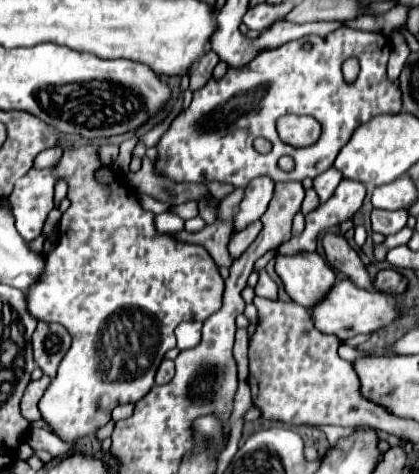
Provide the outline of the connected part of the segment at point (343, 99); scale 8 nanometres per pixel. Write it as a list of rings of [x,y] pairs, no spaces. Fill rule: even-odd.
[[[347,26],[331,32],[327,38],[307,36],[265,50],[247,66],[227,70],[221,80],[211,78],[205,88],[193,94],[191,106],[171,122],[157,144],[157,170],[175,182],[217,180],[239,188],[245,188],[257,176],[273,176],[275,183],[315,178],[333,166],[337,152],[357,126],[381,114],[401,112],[399,80],[387,78],[389,54],[389,38]],[[305,44],[311,44],[311,48],[305,50]],[[349,56],[355,56],[361,64],[361,72],[351,84],[347,84],[341,74],[341,64]],[[283,114],[313,116],[323,126],[319,142],[309,148],[293,148],[281,142],[275,120]],[[257,136],[273,144],[269,154],[255,152],[253,140]],[[281,156],[293,158],[295,168],[291,172],[279,168],[277,162]]]

